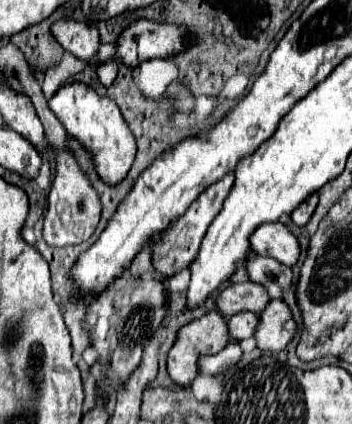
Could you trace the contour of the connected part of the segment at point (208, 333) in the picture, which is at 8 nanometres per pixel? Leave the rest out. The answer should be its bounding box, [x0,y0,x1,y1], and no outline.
[167,310,229,386]

